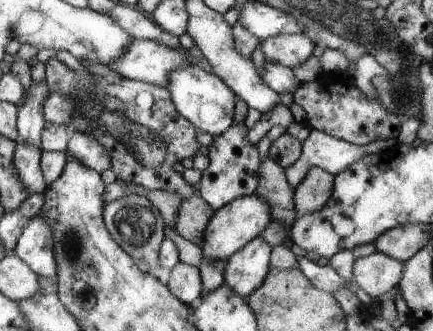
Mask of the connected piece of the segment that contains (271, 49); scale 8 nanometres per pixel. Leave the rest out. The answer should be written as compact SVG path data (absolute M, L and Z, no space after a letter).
M301 33L296 35L280 34L260 41L261 50L267 61L279 63L289 69L297 69L307 63L313 55L316 44L309 36Z

